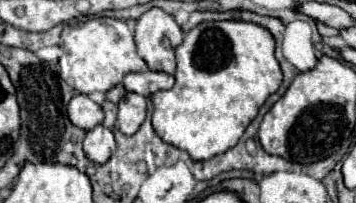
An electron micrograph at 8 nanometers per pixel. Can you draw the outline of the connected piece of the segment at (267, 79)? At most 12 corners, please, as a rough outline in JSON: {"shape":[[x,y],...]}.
{"shape":[[202,22],[152,126],[192,160],[232,148],[282,82],[274,36]]}

